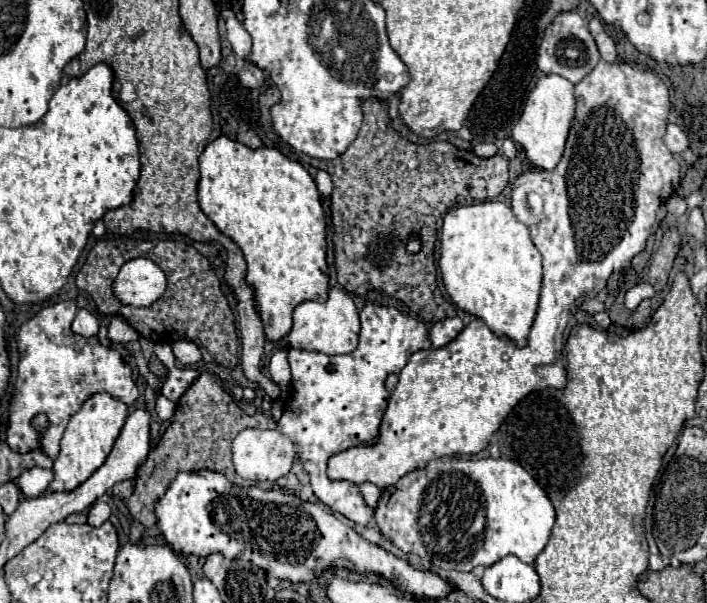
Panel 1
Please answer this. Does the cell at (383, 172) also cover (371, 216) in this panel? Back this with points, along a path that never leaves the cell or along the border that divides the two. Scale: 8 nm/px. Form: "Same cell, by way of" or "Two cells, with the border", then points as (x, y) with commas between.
Same cell, by way of (377, 193)

